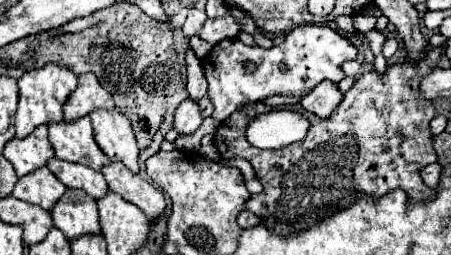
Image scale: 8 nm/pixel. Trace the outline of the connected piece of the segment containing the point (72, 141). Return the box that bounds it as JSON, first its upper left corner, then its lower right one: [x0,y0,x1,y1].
[49,116,109,170]

